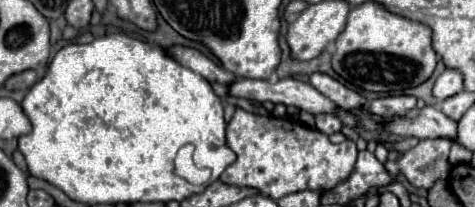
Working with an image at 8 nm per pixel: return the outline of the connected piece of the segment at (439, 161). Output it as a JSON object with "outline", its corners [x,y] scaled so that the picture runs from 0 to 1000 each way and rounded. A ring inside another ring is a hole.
{"outline":[[[884,671],[884,691],[855,729],[842,778],[813,778],[821,845],[846,836],[872,903],[905,913],[918,865],[939,865],[952,797],[943,787],[947,671]]]}

